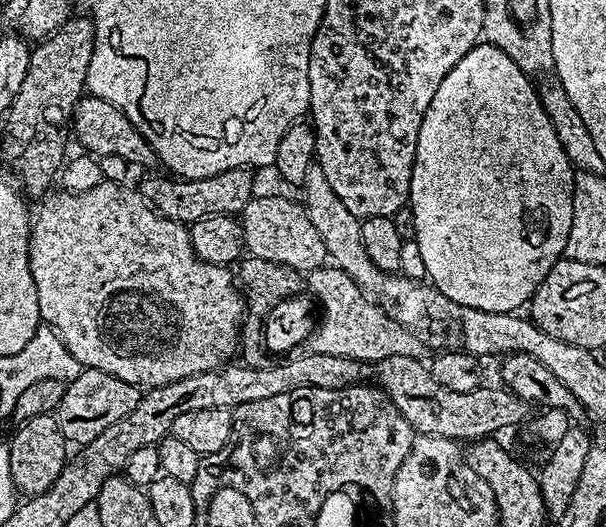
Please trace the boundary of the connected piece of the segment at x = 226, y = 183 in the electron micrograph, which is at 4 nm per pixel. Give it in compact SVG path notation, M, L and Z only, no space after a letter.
M253 168L229 169L220 175L188 181L173 176L146 177L140 184L140 192L164 217L173 221L193 223L201 217L211 217L213 213L241 214L242 208L256 196Z

